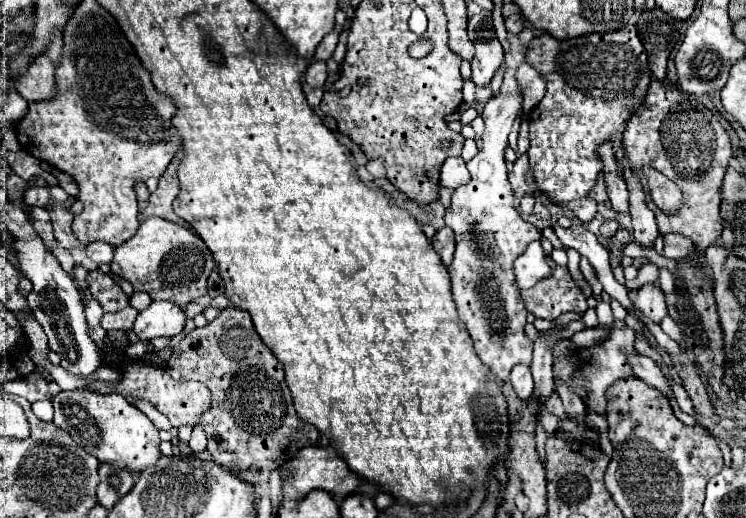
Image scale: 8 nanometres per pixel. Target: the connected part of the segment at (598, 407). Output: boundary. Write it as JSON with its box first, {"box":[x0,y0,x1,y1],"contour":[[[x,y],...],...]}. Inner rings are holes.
{"box":[554,326,636,414],"contour":[[[620,326],[620,328],[612,328],[612,336],[596,346],[578,350],[576,356],[566,358],[566,360],[558,360],[554,362],[554,372],[562,376],[564,382],[568,382],[568,386],[572,386],[572,390],[586,402],[588,408],[594,408],[596,412],[604,414],[606,410],[606,390],[608,386],[612,386],[612,382],[616,378],[626,378],[626,376],[634,376],[632,368],[628,366],[628,354],[636,354],[634,350],[634,330],[628,326]]]}

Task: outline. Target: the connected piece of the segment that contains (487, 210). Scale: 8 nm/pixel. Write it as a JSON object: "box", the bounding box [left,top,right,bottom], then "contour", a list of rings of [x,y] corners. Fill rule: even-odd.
{"box":[444,92,542,382],"contour":[[[522,92],[496,94],[484,106],[482,118],[486,130],[482,134],[482,150],[468,162],[472,180],[452,192],[452,202],[444,216],[446,226],[456,234],[456,254],[448,272],[452,278],[452,296],[458,316],[474,340],[476,354],[502,382],[508,380],[508,374],[516,364],[530,364],[532,360],[532,342],[524,334],[528,312],[514,280],[512,262],[524,254],[530,242],[542,238],[542,232],[522,220],[514,208],[514,190],[508,182],[504,162],[508,134],[520,114],[522,98]]]}

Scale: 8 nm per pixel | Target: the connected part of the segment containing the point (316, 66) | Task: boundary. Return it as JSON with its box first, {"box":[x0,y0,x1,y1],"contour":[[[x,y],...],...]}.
{"box":[304,60,328,88],"contour":[[[318,60],[318,62],[314,62],[314,64],[310,64],[310,66],[308,66],[308,70],[306,70],[306,76],[304,76],[304,78],[306,78],[306,82],[308,82],[312,88],[318,88],[318,86],[324,86],[326,76],[328,76],[326,62]]]}

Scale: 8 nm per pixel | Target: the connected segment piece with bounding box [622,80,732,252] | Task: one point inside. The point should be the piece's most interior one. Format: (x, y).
(673, 132)

